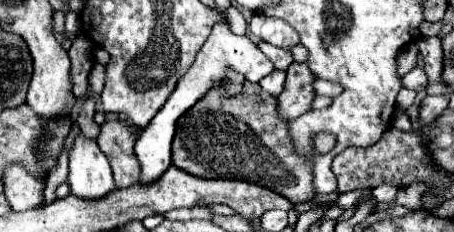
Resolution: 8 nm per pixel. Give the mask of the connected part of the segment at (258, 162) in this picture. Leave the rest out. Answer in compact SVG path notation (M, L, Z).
M248 84L240 96L224 98L220 88L212 88L180 120L172 142L172 164L200 178L252 180L270 188L294 204L312 200L312 162L300 158L288 138L288 122L276 114L276 98L260 84Z

